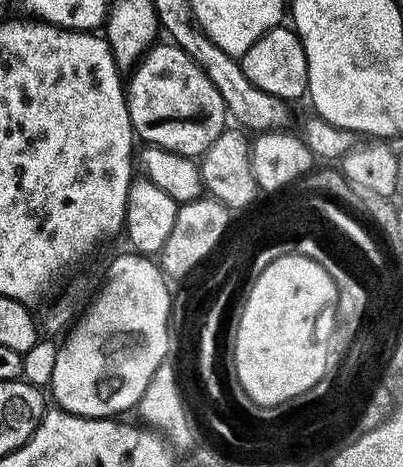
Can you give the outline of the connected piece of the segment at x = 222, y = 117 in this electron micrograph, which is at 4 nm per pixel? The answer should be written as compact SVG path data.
M155 44L129 71L126 103L134 133L143 143L197 159L228 126L228 113L220 92L199 63L175 44Z

